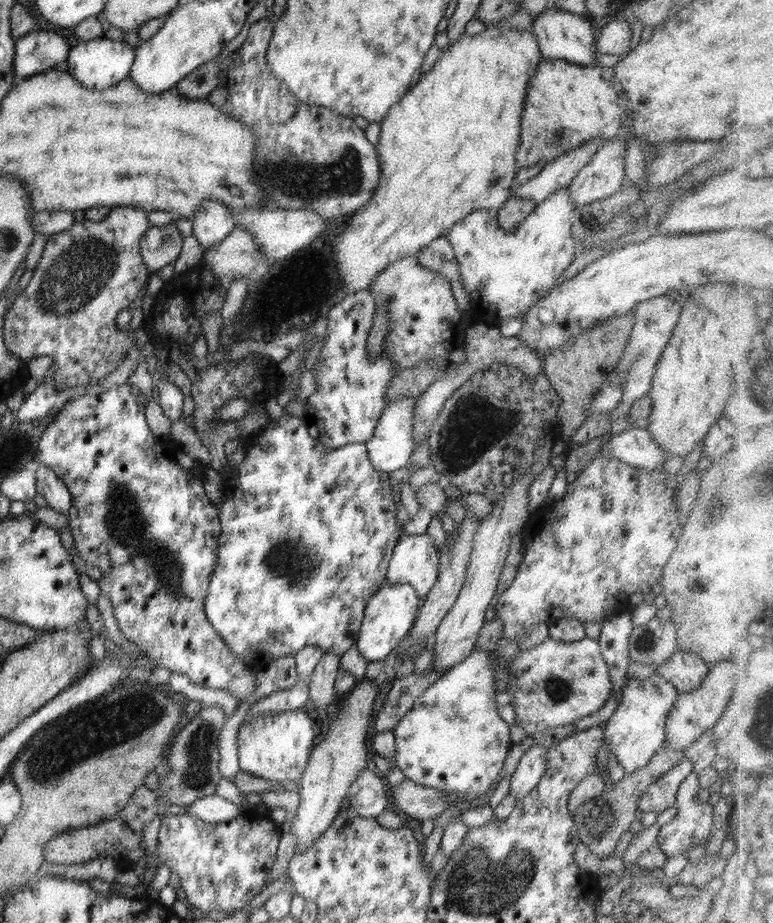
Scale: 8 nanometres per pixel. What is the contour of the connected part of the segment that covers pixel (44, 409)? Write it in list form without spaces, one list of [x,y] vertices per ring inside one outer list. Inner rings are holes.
[[[40,385],[29,396],[26,396],[23,404],[14,413],[16,423],[32,422],[38,418],[44,418],[50,410],[62,406],[58,399],[60,390],[51,385]]]

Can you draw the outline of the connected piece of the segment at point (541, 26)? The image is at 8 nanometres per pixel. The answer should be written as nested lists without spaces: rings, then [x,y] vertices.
[[[550,7],[541,15],[535,16],[532,21],[530,29],[536,37],[542,58],[564,60],[568,63],[582,66],[590,66],[597,63],[598,48],[595,40],[599,25],[587,15],[578,16],[558,7]]]

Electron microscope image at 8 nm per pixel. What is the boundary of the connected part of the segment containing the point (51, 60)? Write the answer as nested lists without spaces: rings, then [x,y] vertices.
[[[32,31],[18,37],[16,44],[14,44],[14,56],[12,61],[15,76],[29,78],[52,69],[54,64],[58,64],[58,62],[64,62],[68,59],[68,52],[71,50],[71,46],[66,39],[70,38],[62,37],[55,31]]]

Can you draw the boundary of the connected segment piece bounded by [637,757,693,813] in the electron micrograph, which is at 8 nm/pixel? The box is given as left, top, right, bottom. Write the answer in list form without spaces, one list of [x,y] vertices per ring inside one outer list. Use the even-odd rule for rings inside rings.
[[[685,757],[672,770],[646,788],[638,800],[638,809],[643,812],[661,813],[666,808],[674,806],[680,785],[692,772],[693,762]]]

